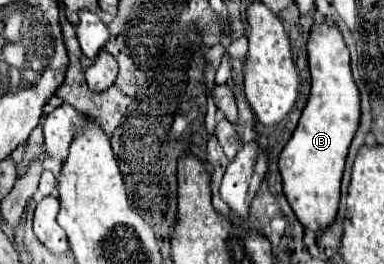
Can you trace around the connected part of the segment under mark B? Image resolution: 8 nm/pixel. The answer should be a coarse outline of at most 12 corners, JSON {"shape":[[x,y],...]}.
{"shape":[[313,25],[311,95],[279,155],[301,225],[337,217],[359,91],[339,29]]}

